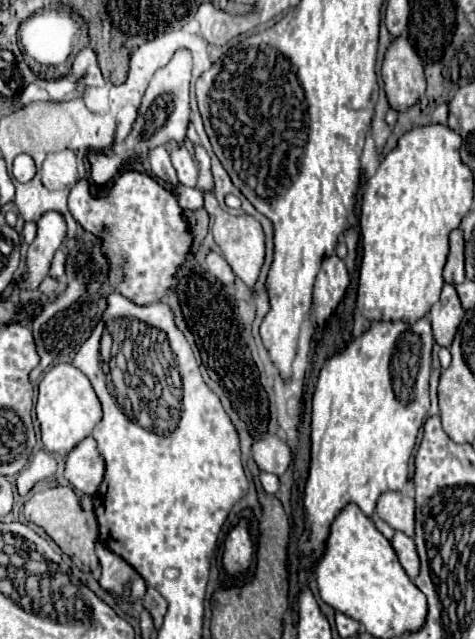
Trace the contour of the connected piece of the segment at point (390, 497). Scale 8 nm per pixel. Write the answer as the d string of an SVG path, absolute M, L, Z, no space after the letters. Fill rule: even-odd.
M387 491L379 497L375 513L379 519L387 521L393 529L403 531L405 535L413 537L413 523L415 523L415 501L401 491Z

